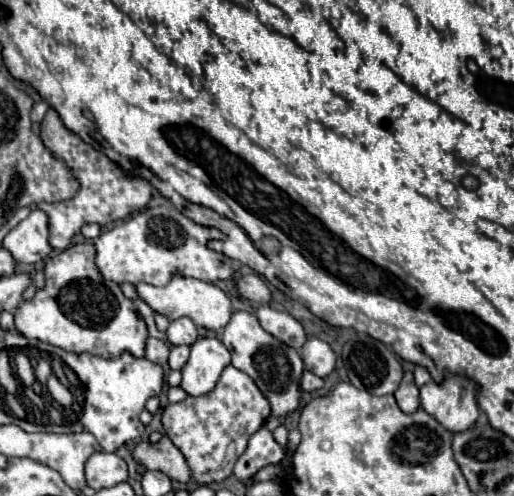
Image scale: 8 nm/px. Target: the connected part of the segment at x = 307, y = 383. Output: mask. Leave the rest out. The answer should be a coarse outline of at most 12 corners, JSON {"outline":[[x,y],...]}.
{"outline":[[303,372],[301,388],[305,392],[319,390],[323,386],[323,378]]}

